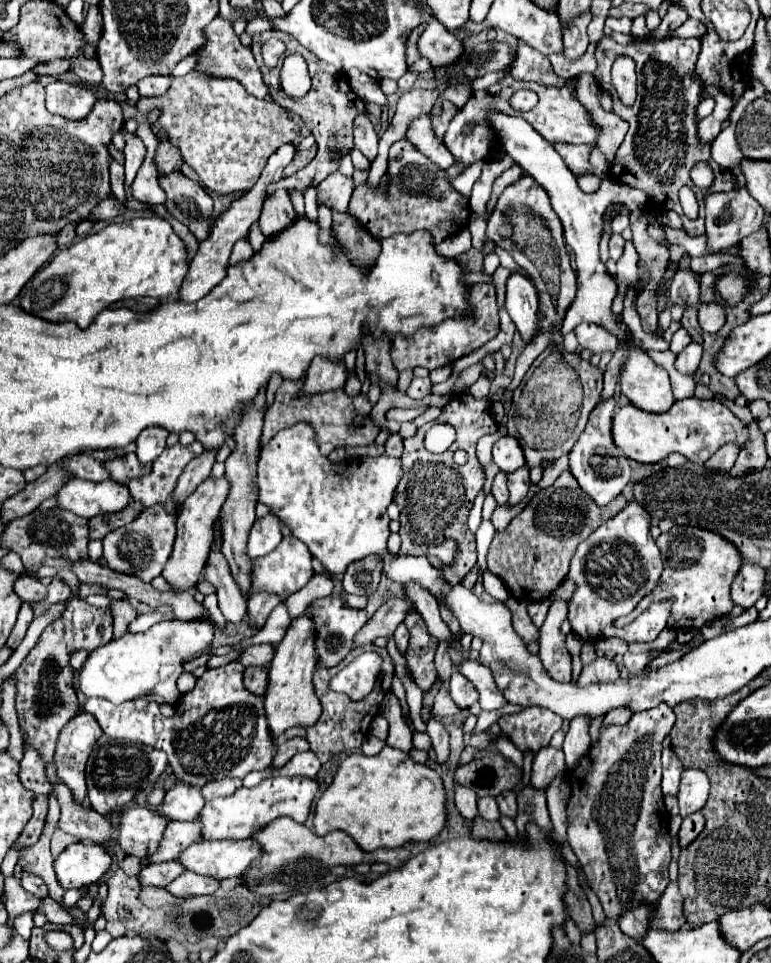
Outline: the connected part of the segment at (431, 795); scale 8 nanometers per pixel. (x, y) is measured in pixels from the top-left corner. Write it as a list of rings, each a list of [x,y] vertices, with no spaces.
[[[385,746],[377,756],[363,756],[363,754],[349,754],[333,782],[325,788],[321,798],[315,804],[315,818],[313,818],[315,834],[325,836],[331,830],[343,830],[349,834],[357,846],[365,852],[373,852],[377,848],[399,848],[407,840],[431,840],[445,828],[445,790],[441,778],[423,764],[417,764],[409,758],[409,754]]]

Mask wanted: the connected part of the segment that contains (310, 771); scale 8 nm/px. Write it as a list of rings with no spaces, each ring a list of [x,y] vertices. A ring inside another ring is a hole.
[[[309,750],[309,752],[301,752],[301,754],[295,754],[283,768],[279,770],[273,770],[273,768],[267,768],[267,770],[261,770],[259,774],[249,774],[247,780],[243,780],[243,786],[255,786],[259,780],[265,780],[269,776],[305,776],[305,778],[315,778],[317,772],[321,768],[321,762],[319,758]]]

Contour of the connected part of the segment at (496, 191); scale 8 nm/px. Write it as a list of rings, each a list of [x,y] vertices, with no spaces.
[[[511,166],[511,170],[503,172],[503,174],[501,174],[501,176],[495,180],[495,186],[493,186],[493,196],[491,196],[489,204],[487,204],[489,212],[493,212],[493,208],[495,208],[495,204],[497,204],[497,198],[501,196],[501,192],[503,192],[503,190],[505,190],[509,184],[517,182],[521,176],[523,176],[523,170],[521,170],[519,166]]]

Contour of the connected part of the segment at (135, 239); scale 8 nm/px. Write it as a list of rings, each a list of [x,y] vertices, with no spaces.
[[[157,216],[123,220],[59,250],[55,258],[27,282],[21,292],[21,308],[49,322],[71,320],[79,328],[87,328],[91,320],[113,302],[141,296],[177,296],[187,268],[185,244],[169,222]]]

